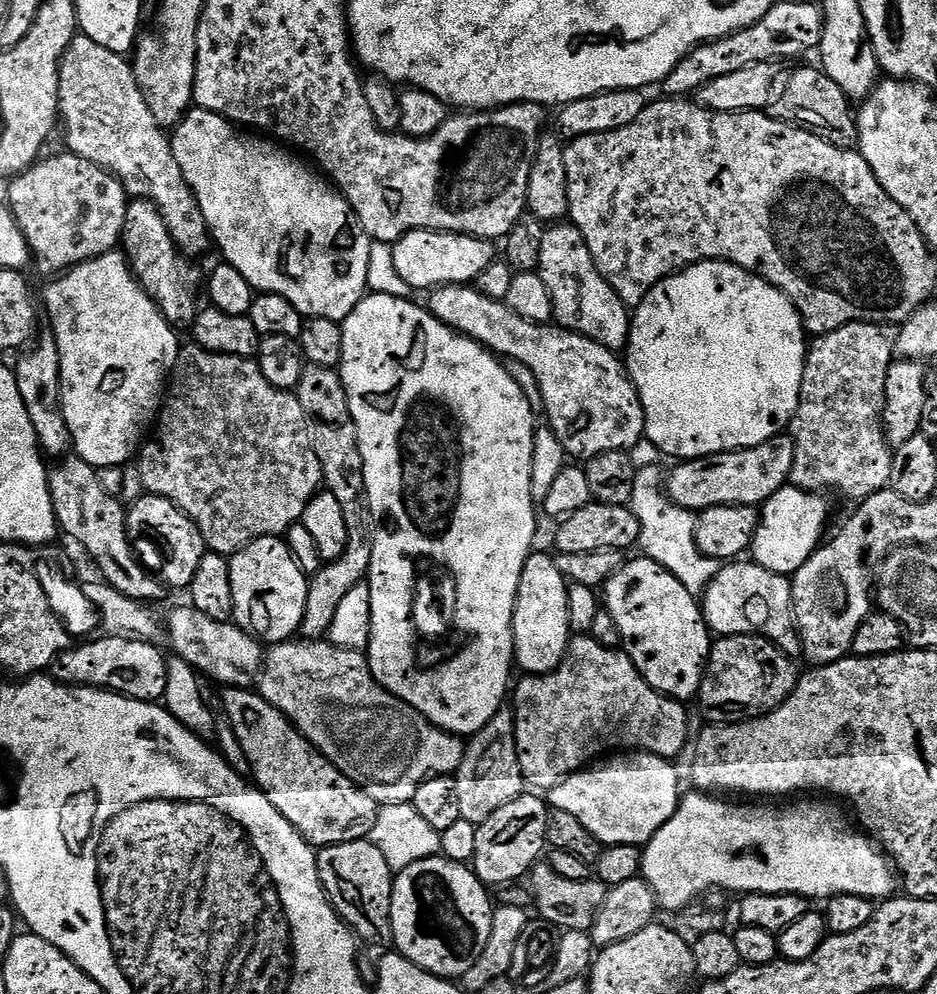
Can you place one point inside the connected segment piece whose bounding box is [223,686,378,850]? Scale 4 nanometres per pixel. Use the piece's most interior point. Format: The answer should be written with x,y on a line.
326,808

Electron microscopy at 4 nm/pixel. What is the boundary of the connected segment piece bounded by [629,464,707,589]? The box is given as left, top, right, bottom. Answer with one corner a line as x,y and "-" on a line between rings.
650,464
641,465
635,476
634,494
629,507
639,520
639,549
647,559
652,559
670,570
687,589
694,586
694,574
706,570
707,556
697,546
696,516
691,509
678,506
668,498
662,485
662,472

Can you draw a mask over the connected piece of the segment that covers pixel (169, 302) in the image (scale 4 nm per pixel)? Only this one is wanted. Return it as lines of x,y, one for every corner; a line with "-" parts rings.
133,199
126,210
122,237
122,251
128,257
128,266
144,292
158,306
166,322
177,330
191,329
196,315
202,311
196,299
202,296
202,276
193,261
177,248
162,214
149,200

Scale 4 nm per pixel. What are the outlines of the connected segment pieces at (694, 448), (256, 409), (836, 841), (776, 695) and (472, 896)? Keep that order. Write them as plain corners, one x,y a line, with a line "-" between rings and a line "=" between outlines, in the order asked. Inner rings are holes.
701,260
688,268
681,268
672,276
658,282
644,295
644,300
634,309
631,317
632,331
628,333
626,367
628,377
644,407
644,434
647,443
652,443
660,452
673,456
673,461
701,460
704,456
717,456
720,452
735,452
738,448
753,448
770,438
781,435
791,425
792,415
800,405
800,387
806,355
806,329
800,320
800,312
785,292
753,272
747,272
737,264
725,260
=
192,342
181,347
180,356
176,360
176,367
170,373
170,383
166,388
164,403
160,415
154,425
156,433
147,437
146,443
138,453
140,460
140,480
144,483
145,493
161,496
170,502
174,502
187,514
195,524
200,527
204,536
204,544
211,551
217,552
220,556
233,557
241,552
251,540
259,536
283,537
293,524
303,521
306,506
321,491
324,484
324,475
320,459
316,453
316,442
314,429
310,423
308,411
302,406
302,402
291,391
283,388
275,388
262,374
259,363
247,356
231,356
230,354
218,354
208,352
199,344
=
692,790
692,793
685,795
680,800
675,814
654,834
651,841
643,845
644,867
642,869
642,879
652,887
652,892
656,895
657,905
668,912
680,912
683,908
688,908
692,903
699,901
704,891
710,887
724,889
729,894
747,894
749,892
789,892
795,896
813,898
812,896
824,896
831,898
842,894
858,894
865,896
873,902
883,901
891,897
895,888
898,888
898,876
890,863
889,857
863,831
854,829
848,825
848,820
835,808
832,803
824,798
796,798
791,802
748,802
752,804
727,804
719,795
709,794
703,790
=
725,636
717,639
712,645
712,652
708,656
708,666
704,673
704,683
701,684
698,693
698,701
702,707
708,711
708,716
713,725
727,726
729,724
739,724
741,722
747,722
749,720
757,720
759,716
765,716
774,711
778,706
782,706
782,702
788,700
788,696
796,689
796,681
798,679
798,671
796,672
797,661
793,657
785,654
778,645
772,643
771,640
765,640
763,636
=
437,854
414,862
414,866
406,866
401,872
395,873
392,882
392,905
390,906
390,914
392,915
392,944
395,951
407,958
412,964
417,964
422,970
426,970
435,976
443,976
445,978
463,978
466,970
470,970
470,966
474,966
474,962
478,962
478,957
482,955
482,950
486,950
486,942
490,938
490,926
492,925
492,914
494,904
488,901
489,889
483,884
476,873
472,871
467,863
452,861
443,854

